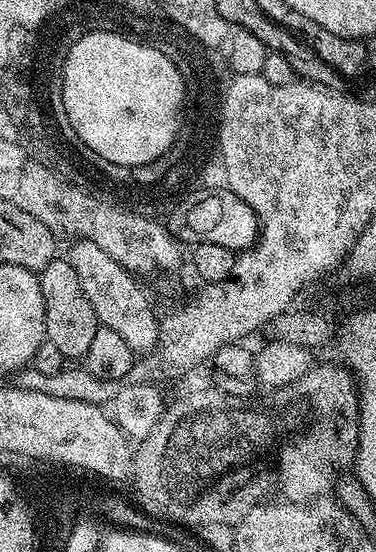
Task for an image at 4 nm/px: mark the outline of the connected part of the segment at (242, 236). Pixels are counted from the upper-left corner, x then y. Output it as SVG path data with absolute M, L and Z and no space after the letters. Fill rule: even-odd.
M232 191L196 192L182 200L179 211L182 214L180 221L171 224L171 233L180 242L217 243L220 247L229 247L238 255L259 240L259 220L253 207Z

